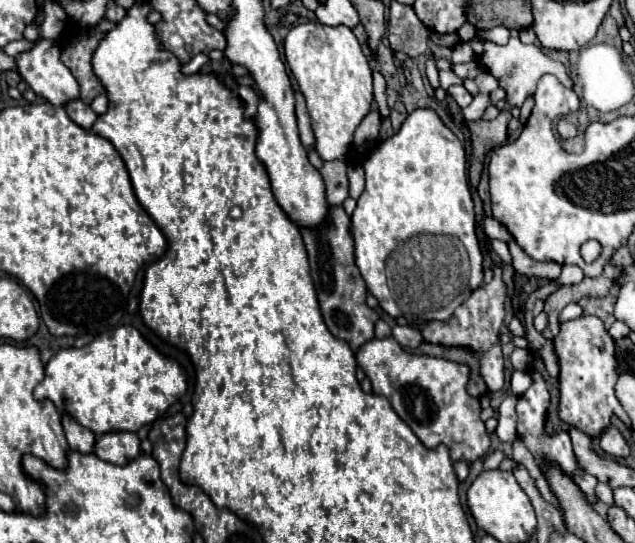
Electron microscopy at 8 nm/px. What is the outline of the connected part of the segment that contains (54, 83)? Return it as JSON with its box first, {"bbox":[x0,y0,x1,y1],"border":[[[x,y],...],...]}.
{"bbox":[16,41,80,105],"border":[[[38,41],[32,49],[22,51],[16,67],[28,87],[52,105],[64,105],[80,95],[78,81],[60,61],[60,47],[54,41]]]}

